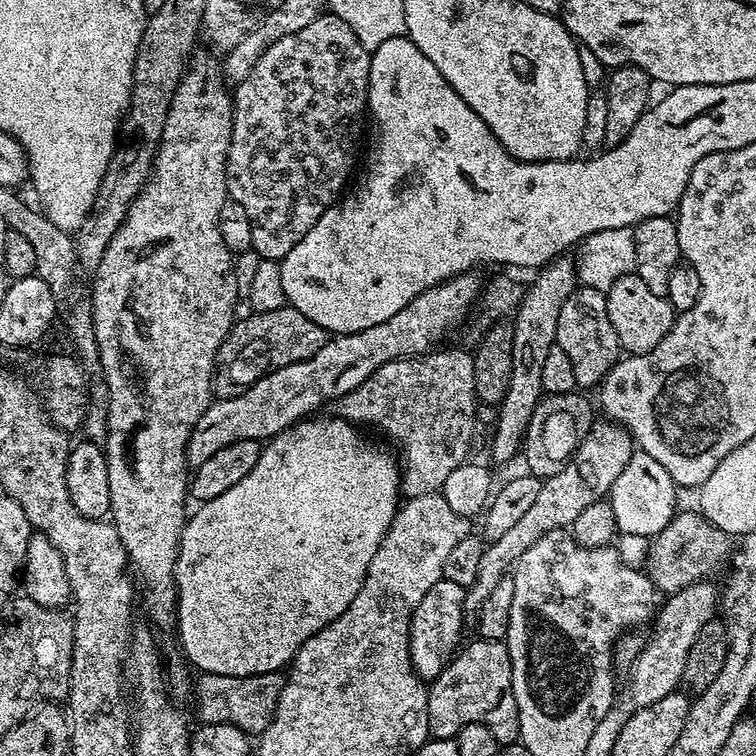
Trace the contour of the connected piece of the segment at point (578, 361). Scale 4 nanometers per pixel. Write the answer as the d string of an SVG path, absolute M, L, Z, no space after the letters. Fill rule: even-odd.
M577 286L572 291L570 298L566 298L562 306L562 314L558 314L555 344L562 346L562 351L570 357L577 389L595 389L604 381L606 374L610 374L612 367L622 359L618 334L614 334L610 314L606 314L605 293L585 286Z

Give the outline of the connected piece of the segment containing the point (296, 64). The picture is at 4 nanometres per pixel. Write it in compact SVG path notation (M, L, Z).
M321 14L317 20L310 22L303 30L294 34L286 34L284 38L278 38L269 45L267 50L254 62L254 68L246 74L243 82L235 85L232 97L232 133L230 134L230 150L226 162L226 182L228 183L228 195L231 200L238 202L242 210L246 210L246 218L252 223L252 247L253 253L257 252L260 260L283 260L298 242L302 242L305 234L312 229L314 222L322 218L326 209L332 207L341 199L345 191L344 183L356 164L356 147L360 144L360 135L364 132L364 120L366 124L366 113L368 112L368 79L370 78L370 62L372 57L369 49L358 42L358 34L342 22L342 18L331 14Z

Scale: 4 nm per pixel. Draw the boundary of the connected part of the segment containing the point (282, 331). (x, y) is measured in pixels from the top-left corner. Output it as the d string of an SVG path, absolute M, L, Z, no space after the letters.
M285 306L269 312L253 311L245 320L237 319L226 334L216 355L214 392L217 397L242 396L244 390L266 374L294 362L314 358L330 339L330 334L318 322L310 322L297 308Z

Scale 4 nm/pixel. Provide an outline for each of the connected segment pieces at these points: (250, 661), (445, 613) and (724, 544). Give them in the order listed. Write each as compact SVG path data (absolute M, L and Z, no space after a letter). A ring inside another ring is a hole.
M335 414L319 416L299 420L285 432L272 437L261 447L258 462L254 462L254 470L250 470L250 474L246 474L242 482L230 486L230 490L226 490L226 494L218 494L218 498L203 501L197 507L200 509L193 516L191 513L184 521L180 546L176 550L176 632L180 636L181 646L184 647L183 655L187 663L193 669L200 668L196 670L201 673L261 676L267 672L287 669L302 642L318 634L322 626L334 622L334 618L341 616L346 606L354 602L358 590L362 590L370 558L374 558L390 522L396 516L397 507L402 500L397 457L393 453L391 456L386 449L379 448L374 441L367 440L357 425L349 424Z
M442 579L434 582L430 590L418 602L410 622L410 658L420 679L425 682L435 680L436 675L447 666L454 653L461 647L460 631L466 628L464 622L465 589L458 582Z
M677 511L672 517L672 521L657 534L651 537L646 563L646 574L652 580L652 587L660 594L671 594L682 590L686 586L695 584L697 580L711 577L711 572L716 572L720 567L729 563L734 552L734 540L728 533L718 530L705 516L701 516L699 511L684 512Z

